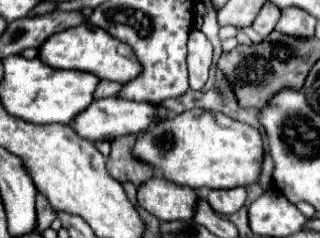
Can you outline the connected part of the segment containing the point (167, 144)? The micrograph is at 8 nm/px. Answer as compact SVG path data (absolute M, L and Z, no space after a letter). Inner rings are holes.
M194 108L148 128L138 136L134 156L160 168L166 180L180 186L190 186L194 190L236 188L258 182L264 162L264 142L260 130L246 122Z

